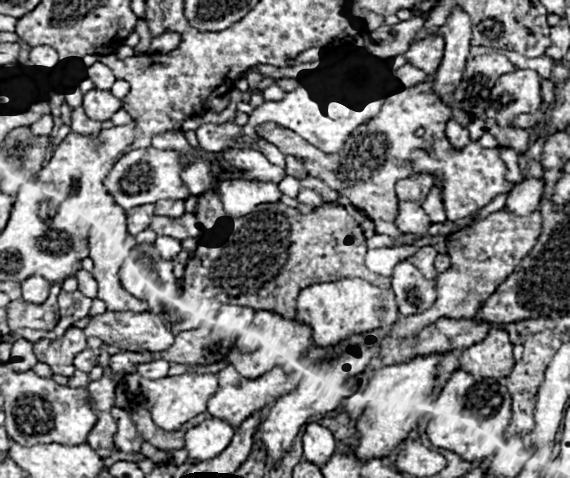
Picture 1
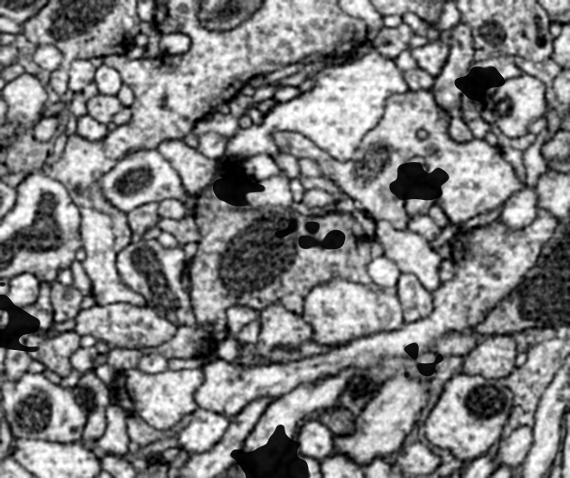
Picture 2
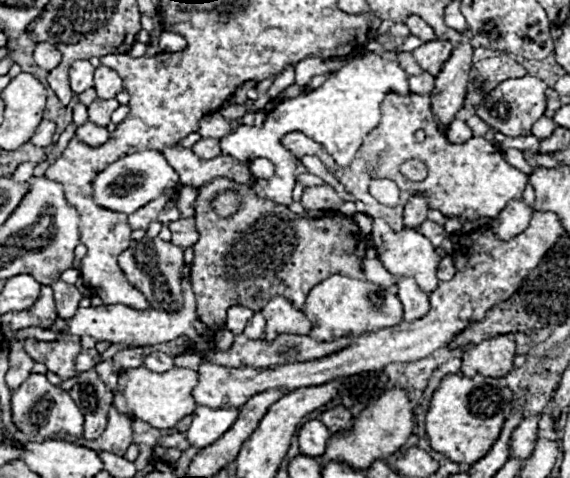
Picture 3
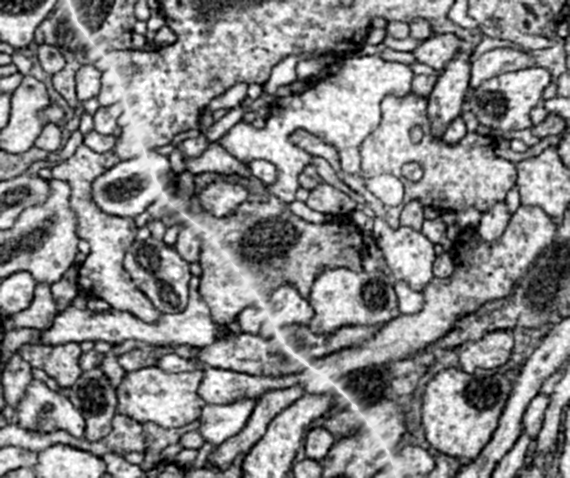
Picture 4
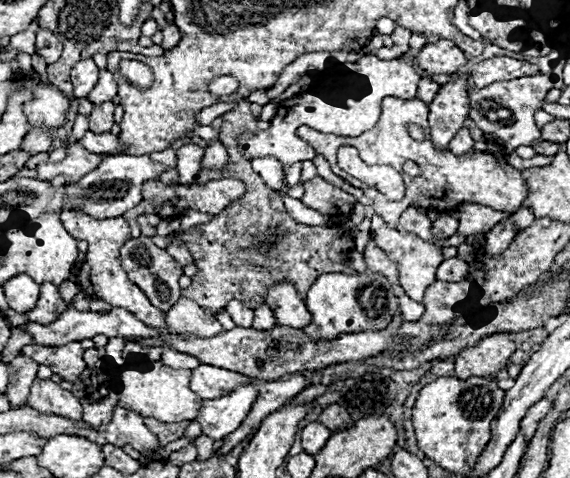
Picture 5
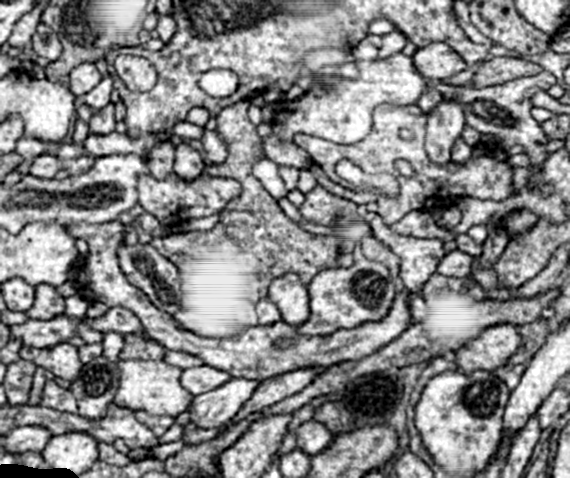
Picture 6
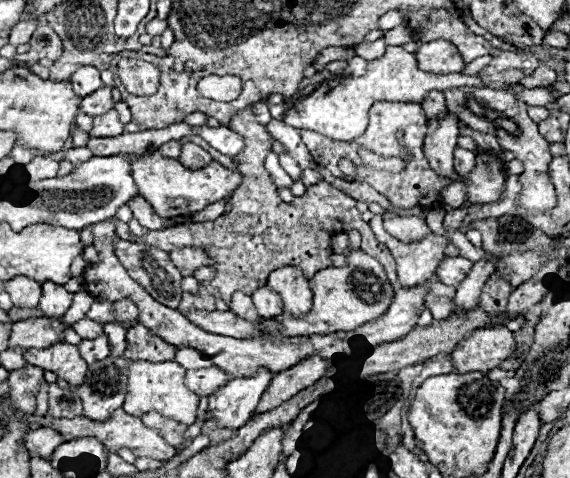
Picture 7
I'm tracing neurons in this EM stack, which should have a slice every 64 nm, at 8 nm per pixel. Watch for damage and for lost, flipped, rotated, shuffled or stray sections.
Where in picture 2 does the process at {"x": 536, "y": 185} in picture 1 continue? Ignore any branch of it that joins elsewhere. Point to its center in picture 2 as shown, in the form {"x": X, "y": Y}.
{"x": 521, "y": 209}

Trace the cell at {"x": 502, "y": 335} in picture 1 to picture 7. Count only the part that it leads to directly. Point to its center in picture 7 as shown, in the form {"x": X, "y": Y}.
{"x": 482, "y": 352}

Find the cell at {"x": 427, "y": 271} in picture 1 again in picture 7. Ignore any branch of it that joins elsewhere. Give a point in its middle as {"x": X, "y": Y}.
{"x": 416, "y": 264}

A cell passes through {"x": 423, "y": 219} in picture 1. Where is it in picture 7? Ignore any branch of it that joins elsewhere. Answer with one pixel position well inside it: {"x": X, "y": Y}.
{"x": 453, "y": 219}

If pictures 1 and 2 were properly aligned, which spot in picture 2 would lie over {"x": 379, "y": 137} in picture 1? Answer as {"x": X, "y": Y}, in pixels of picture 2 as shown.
{"x": 387, "y": 138}

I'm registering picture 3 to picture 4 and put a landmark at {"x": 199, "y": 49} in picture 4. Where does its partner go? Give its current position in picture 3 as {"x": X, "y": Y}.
{"x": 204, "y": 55}

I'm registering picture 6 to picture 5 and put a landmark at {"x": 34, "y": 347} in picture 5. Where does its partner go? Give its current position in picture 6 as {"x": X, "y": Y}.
{"x": 30, "y": 347}

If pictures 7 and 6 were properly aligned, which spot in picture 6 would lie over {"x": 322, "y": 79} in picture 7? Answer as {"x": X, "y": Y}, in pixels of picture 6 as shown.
{"x": 319, "y": 80}

